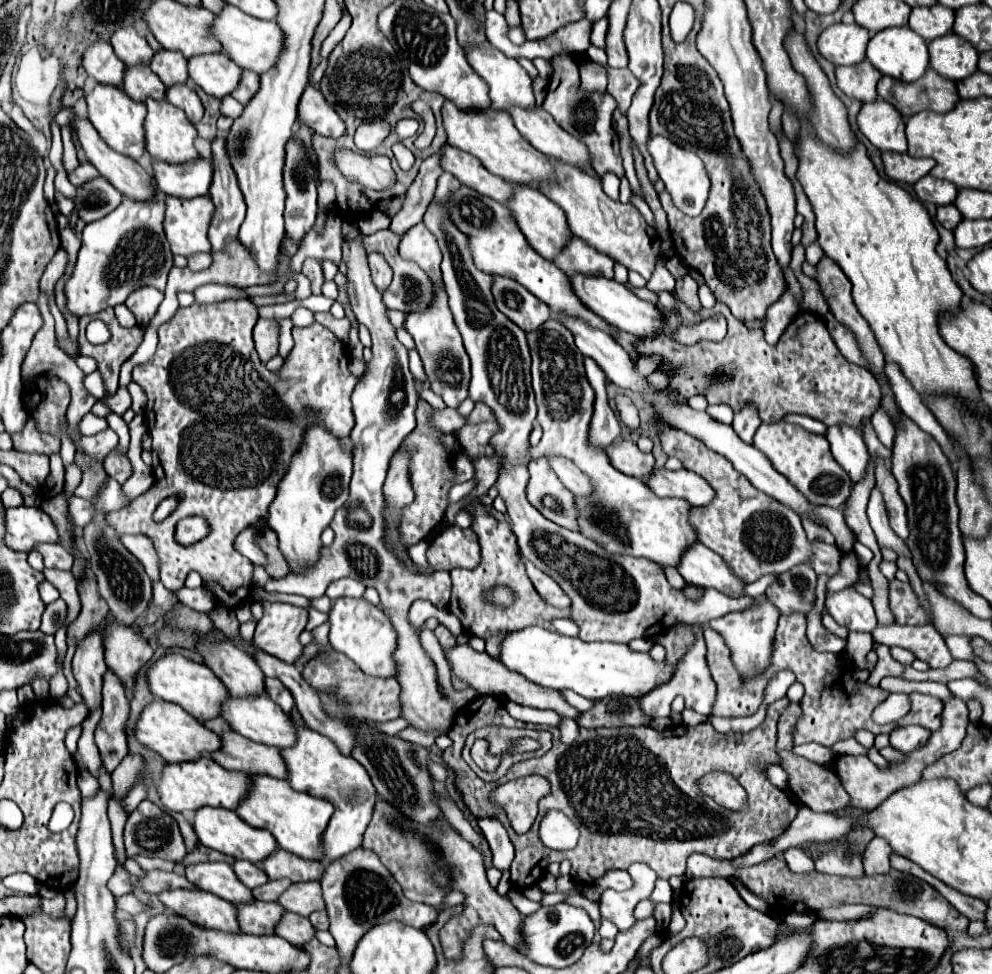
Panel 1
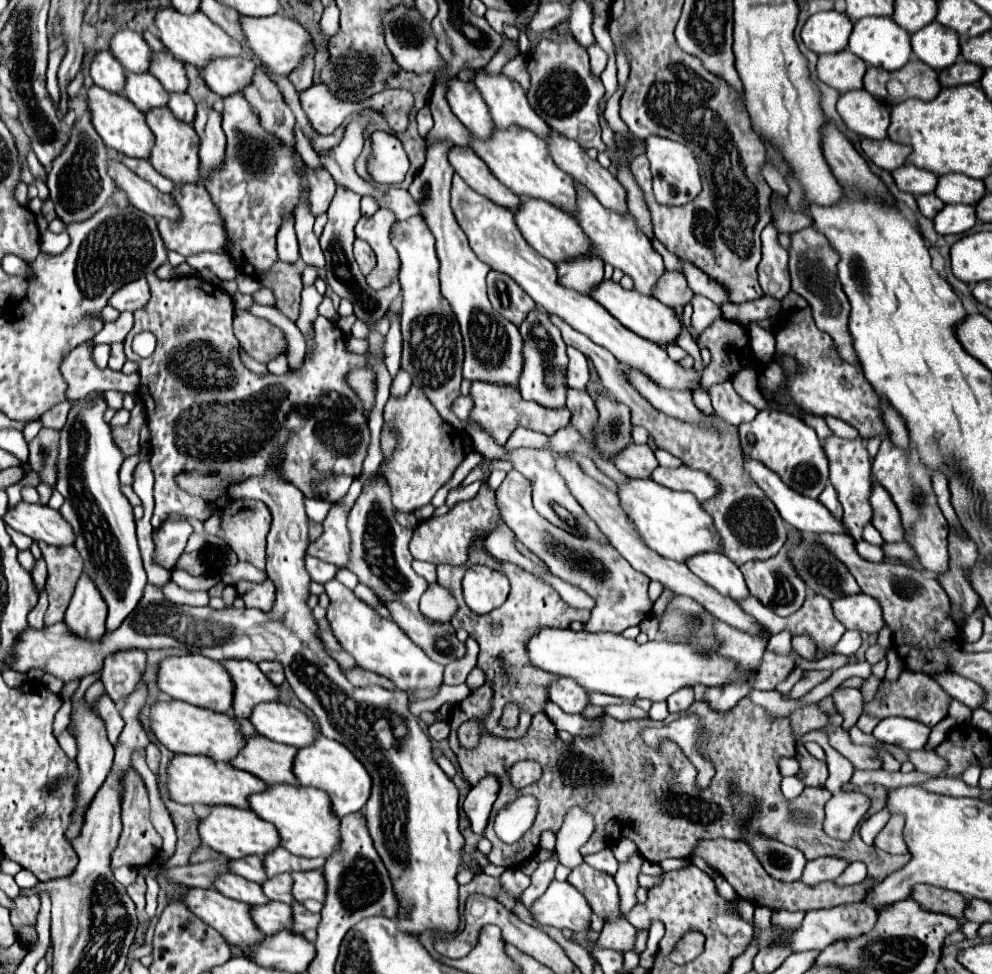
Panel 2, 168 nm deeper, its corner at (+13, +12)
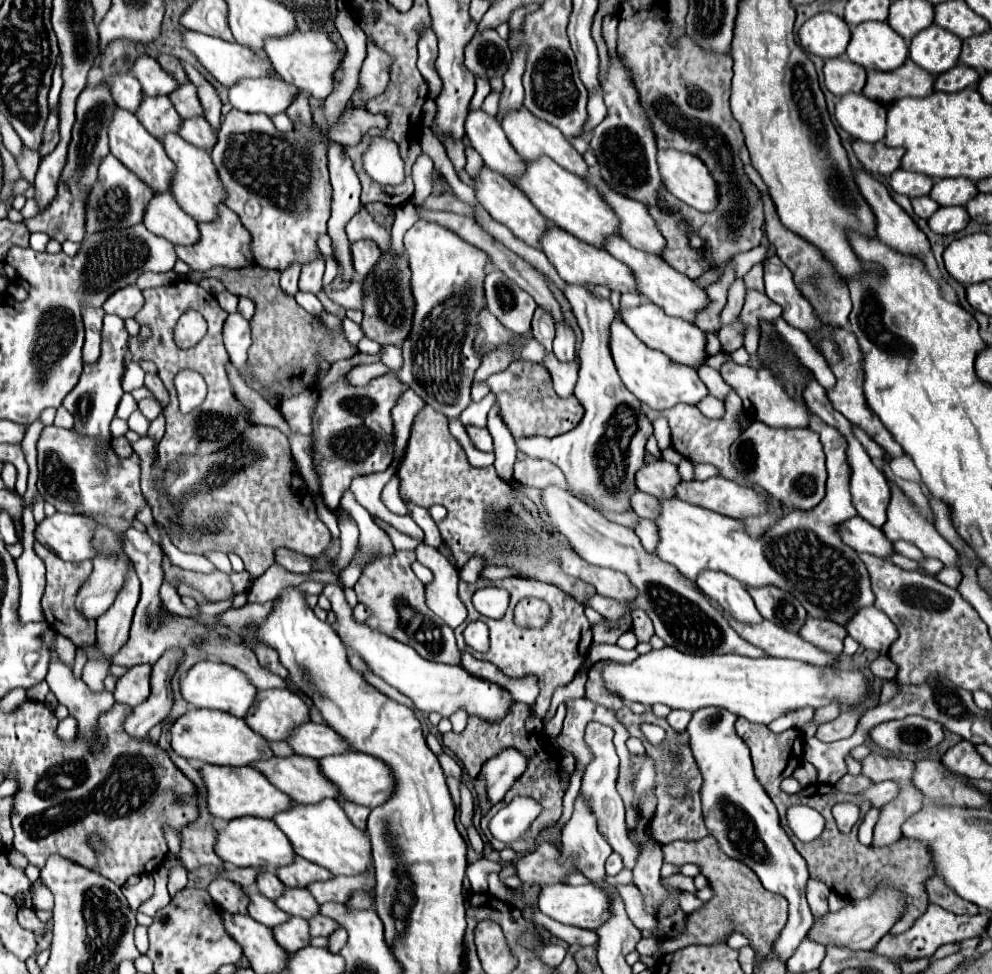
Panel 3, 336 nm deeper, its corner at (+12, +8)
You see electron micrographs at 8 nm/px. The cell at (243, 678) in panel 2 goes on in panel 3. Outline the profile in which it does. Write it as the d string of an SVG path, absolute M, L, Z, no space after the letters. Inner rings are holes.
M259 690L245 722L267 740L287 740L293 728L309 722L307 704L293 690Z

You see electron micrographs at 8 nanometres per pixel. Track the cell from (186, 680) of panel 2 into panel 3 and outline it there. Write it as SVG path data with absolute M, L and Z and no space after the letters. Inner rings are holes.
M203 660L197 662L185 678L181 678L181 694L183 698L193 704L195 708L209 708L209 710L221 710L221 712L229 712L237 718L245 718L247 710L253 706L257 688L249 682L249 678L239 672L237 668L223 664L223 662L211 662L211 660Z

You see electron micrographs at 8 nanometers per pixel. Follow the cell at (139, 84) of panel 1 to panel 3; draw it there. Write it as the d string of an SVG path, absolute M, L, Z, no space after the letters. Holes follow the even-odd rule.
M167 96L143 98L137 118L147 128L147 132L153 134L161 142L169 132L179 132L181 122L183 122L181 116L177 116L177 110L173 108Z

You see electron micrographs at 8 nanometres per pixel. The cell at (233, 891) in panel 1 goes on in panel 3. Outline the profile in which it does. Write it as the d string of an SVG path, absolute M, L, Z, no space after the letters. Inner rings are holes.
M249 894L251 902L249 902L249 916L261 924L265 924L267 928L275 928L279 924L285 924L291 916L283 910L277 908L275 902L271 902L269 898L261 896L261 894Z

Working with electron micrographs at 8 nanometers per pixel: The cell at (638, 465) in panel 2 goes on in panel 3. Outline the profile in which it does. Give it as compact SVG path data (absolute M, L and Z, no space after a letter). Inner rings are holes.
M653 460L637 472L637 488L655 498L675 498L675 488L681 482L677 466L665 460Z

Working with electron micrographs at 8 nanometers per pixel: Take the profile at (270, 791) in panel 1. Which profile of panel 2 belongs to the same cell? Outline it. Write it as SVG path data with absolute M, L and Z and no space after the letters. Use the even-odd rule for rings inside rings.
M270 784L264 792L248 796L248 806L262 820L274 824L280 834L280 846L288 852L304 858L328 858L338 844L340 822L328 808L328 794L318 788L304 788L292 784Z

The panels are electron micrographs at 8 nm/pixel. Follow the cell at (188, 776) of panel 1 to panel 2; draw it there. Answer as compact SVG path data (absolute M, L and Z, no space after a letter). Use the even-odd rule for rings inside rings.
M178 754L168 764L166 788L168 788L170 800L176 800L178 804L210 804L210 806L228 804L236 808L248 808L246 798L254 792L262 792L266 784L244 770L232 768L228 762L216 762L204 754L198 754L198 756Z

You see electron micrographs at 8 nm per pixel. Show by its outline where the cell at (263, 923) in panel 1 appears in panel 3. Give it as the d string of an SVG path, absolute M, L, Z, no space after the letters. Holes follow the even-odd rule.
M291 918L289 922L273 928L273 934L275 934L275 940L287 952L297 952L297 950L309 946L309 942L311 942L309 922L305 922L301 918Z

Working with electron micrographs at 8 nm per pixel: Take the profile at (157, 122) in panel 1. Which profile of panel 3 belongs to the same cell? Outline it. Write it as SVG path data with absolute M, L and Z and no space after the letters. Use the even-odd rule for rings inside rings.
M169 134L163 140L163 146L165 146L167 156L177 166L175 180L173 180L173 186L171 186L171 192L173 192L173 198L177 200L177 204L189 216L193 216L199 224L201 222L213 222L213 220L217 220L217 216L219 216L219 204L225 202L227 190L223 188L223 184L221 184L221 180L217 176L217 168L213 166L209 152L201 152L199 148L193 148L179 134Z

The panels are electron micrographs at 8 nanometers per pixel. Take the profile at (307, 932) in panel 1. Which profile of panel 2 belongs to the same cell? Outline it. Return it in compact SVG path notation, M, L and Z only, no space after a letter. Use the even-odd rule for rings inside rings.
M294 902L292 904L292 932L294 934L302 934L308 928L316 928L320 922L320 914L312 914L308 912L302 904Z

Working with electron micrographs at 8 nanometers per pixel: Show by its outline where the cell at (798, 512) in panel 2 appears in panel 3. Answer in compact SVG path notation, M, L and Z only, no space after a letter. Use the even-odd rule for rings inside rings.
M853 518L841 526L841 538L845 544L855 548L857 552L867 552L879 558L889 558L895 554L893 542L883 534L881 528L873 528L863 518Z

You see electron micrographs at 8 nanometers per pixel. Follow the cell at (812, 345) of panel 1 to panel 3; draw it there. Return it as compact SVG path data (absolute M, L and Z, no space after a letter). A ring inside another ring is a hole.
M839 328L837 332L837 340L841 340L841 348L845 348L845 360L841 360L841 364L837 364L837 368L833 368L833 374L837 378L837 384L833 390L827 392L829 400L833 402L833 408L839 410L849 422L853 422L855 426L861 426L891 458L897 458L897 456L903 456L905 450L895 442L893 434L881 424L879 416L875 412L871 412L867 400L865 400L865 394L863 394L863 380L865 380L865 374L863 374L863 368L861 368L861 360L863 360L863 352L857 344L857 338L853 332L847 332L843 328Z

